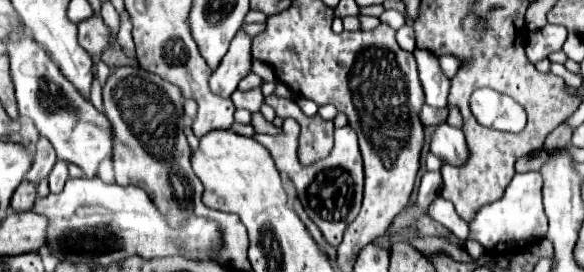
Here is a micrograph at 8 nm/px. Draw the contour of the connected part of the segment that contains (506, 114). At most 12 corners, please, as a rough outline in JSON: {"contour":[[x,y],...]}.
{"contour":[[493,89],[471,95],[471,111],[481,125],[521,133],[523,107]]}

